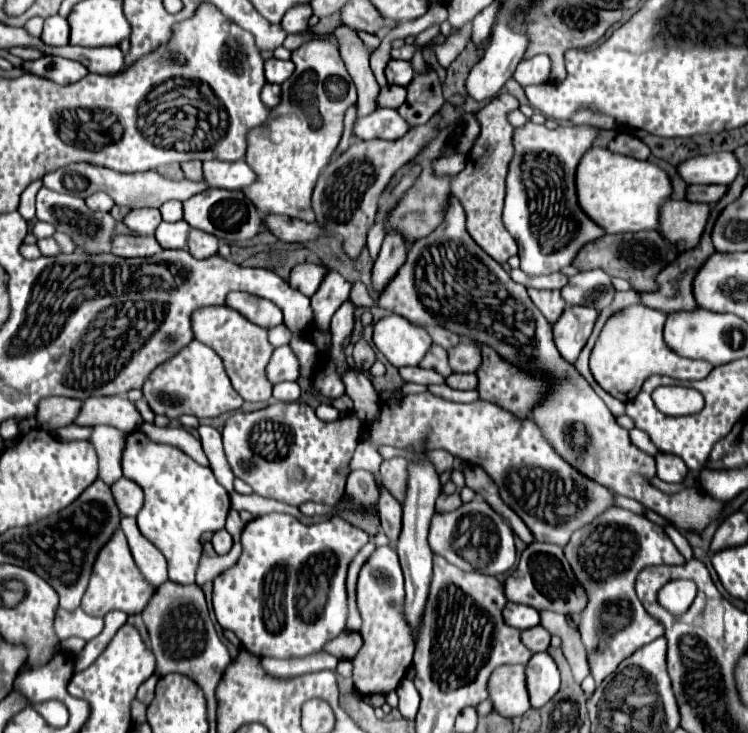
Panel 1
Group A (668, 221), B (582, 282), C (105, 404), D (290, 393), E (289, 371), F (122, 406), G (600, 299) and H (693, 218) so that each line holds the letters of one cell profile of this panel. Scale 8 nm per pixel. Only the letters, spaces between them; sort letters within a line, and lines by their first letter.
A H
B G
C F
D
E

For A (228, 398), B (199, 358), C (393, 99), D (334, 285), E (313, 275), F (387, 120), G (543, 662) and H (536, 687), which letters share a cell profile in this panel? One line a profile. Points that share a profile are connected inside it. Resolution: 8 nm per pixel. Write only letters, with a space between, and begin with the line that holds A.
A B
C
D
E
F
G H

